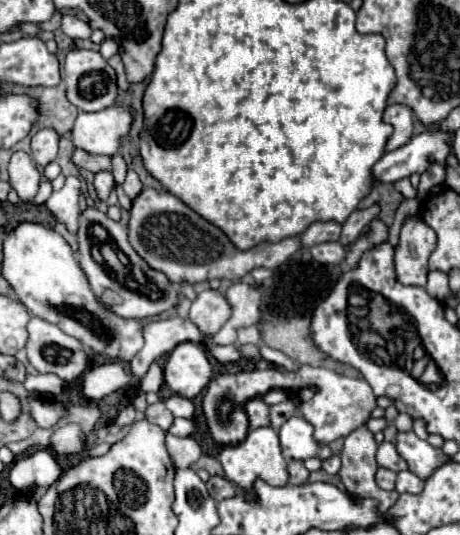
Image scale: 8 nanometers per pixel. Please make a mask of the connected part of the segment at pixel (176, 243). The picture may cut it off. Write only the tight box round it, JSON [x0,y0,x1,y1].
[127,189,301,285]

